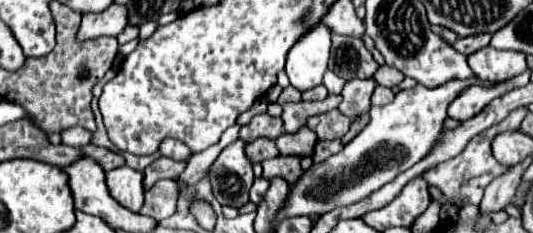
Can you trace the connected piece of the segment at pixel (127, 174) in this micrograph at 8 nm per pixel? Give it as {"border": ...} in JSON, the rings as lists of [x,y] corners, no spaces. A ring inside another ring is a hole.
{"border":[[[128,166],[106,172],[106,184],[116,202],[132,212],[138,212],[144,204],[144,174]]]}

